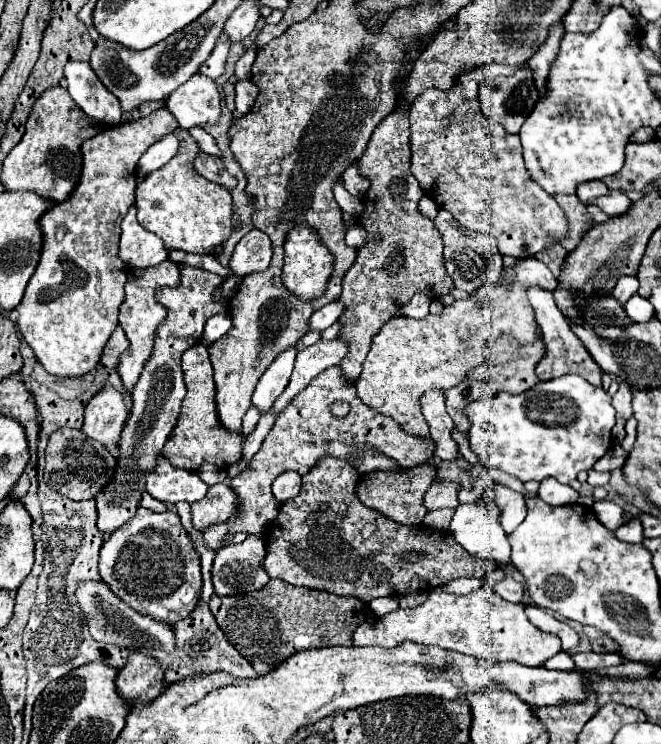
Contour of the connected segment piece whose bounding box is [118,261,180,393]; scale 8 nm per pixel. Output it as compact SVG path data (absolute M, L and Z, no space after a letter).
M164 261L156 267L150 269L142 269L142 271L128 271L128 281L126 281L126 299L120 307L120 327L124 329L128 341L130 341L130 349L122 353L120 357L120 367L118 373L122 377L122 383L126 385L126 391L132 393L140 371L144 367L144 363L148 361L150 353L152 353L152 345L154 345L154 333L156 327L162 323L162 319L166 317L164 307L154 299L154 291L160 285L170 285L170 287L178 287L180 285L180 271L178 265L174 261Z

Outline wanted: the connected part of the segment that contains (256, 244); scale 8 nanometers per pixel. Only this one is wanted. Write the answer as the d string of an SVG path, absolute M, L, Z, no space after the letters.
M252 229L242 237L236 245L234 255L230 259L230 269L234 275L248 275L256 271L266 271L272 259L272 243L266 233Z

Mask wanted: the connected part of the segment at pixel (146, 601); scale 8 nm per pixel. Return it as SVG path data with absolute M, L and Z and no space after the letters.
M138 507L136 515L104 541L98 569L102 581L116 597L160 623L186 619L200 599L200 555L174 511L154 513Z

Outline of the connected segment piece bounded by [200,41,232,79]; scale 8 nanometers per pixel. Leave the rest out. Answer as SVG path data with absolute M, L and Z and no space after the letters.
M229 41L218 42L215 45L209 58L200 67L202 75L216 79L216 77L220 77L220 73L224 73L225 62L231 45L232 43Z

